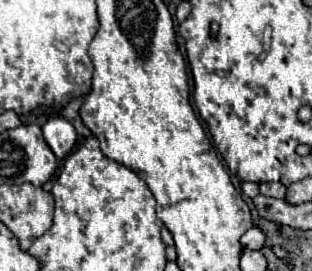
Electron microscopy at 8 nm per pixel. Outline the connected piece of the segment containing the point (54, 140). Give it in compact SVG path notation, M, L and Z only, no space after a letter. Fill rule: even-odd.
M50 118L44 126L42 126L42 134L48 142L48 146L52 148L54 156L58 160L66 158L70 154L70 150L76 144L76 130L74 126L64 120L64 118Z

